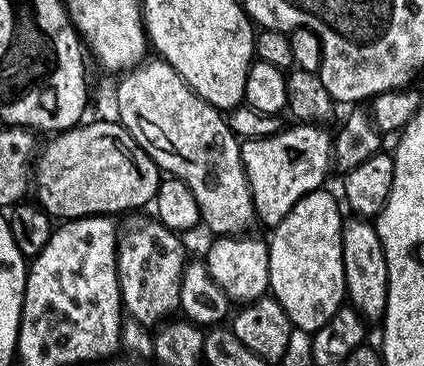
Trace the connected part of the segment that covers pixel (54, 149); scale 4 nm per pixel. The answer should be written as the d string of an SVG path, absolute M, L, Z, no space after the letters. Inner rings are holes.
M119 121L88 122L72 126L68 130L53 133L48 143L39 147L34 159L34 194L35 201L45 212L56 220L71 220L73 218L89 218L95 214L105 216L127 215L136 212L139 206L153 201L162 181L162 171L154 164L154 160L126 132Z

